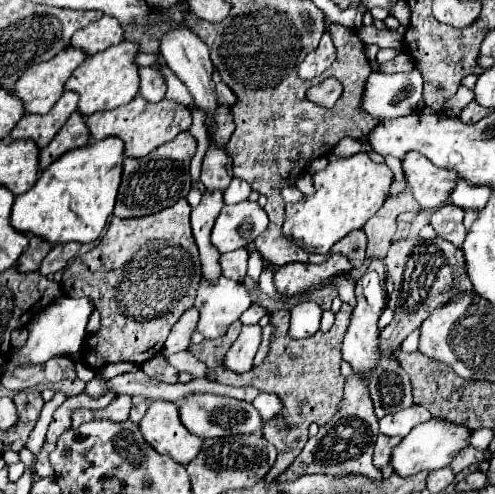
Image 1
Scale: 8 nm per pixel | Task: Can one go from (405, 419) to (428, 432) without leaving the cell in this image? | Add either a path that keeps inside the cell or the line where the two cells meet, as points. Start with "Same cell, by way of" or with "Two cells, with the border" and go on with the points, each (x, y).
Two cells, with the border (401, 439), (404, 438), (404, 436), (407, 436), (412, 431), (412, 428), (415, 428), (418, 424), (423, 424), (424, 422), (433, 420), (433, 417)

